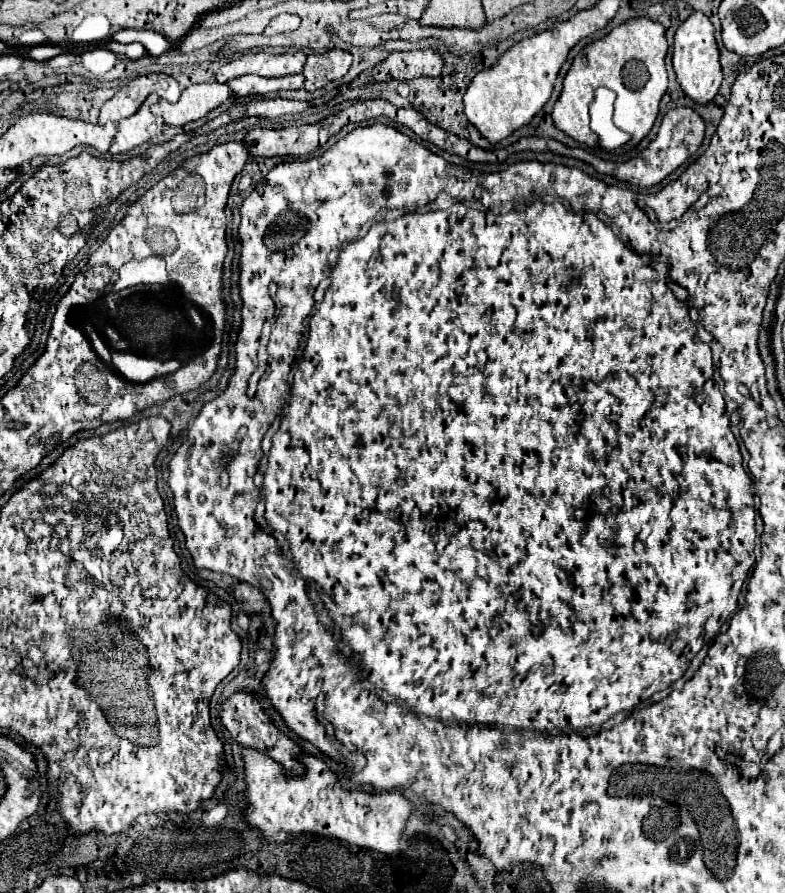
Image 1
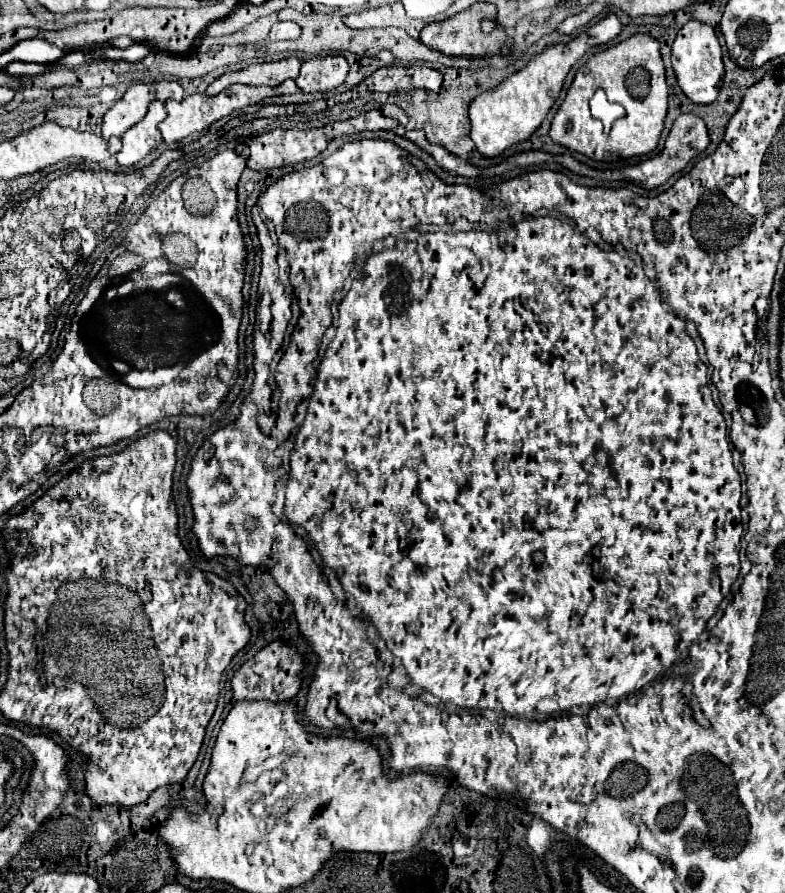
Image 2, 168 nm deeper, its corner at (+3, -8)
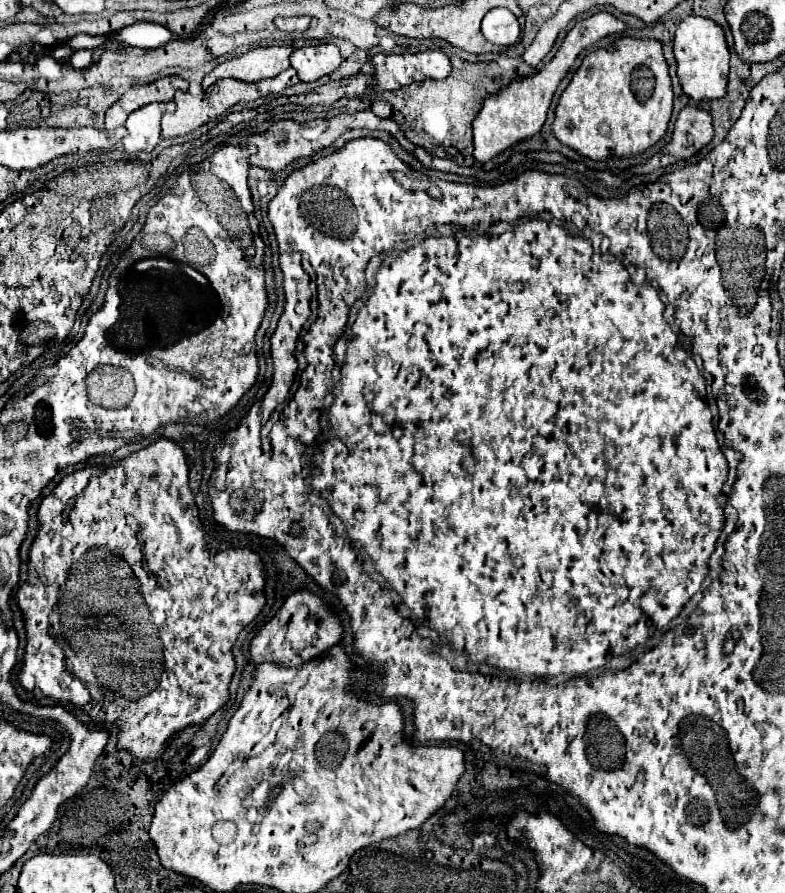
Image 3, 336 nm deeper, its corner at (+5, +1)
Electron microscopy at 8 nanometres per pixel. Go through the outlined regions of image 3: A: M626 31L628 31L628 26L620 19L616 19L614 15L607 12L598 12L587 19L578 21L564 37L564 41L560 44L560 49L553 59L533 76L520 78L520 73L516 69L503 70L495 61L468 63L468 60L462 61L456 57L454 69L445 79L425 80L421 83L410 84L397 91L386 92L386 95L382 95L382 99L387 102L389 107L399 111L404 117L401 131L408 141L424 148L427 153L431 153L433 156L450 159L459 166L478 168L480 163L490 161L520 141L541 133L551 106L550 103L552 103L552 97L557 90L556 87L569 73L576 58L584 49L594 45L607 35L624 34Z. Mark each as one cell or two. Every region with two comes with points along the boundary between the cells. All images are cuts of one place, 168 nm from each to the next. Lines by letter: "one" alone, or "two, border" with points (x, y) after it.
A: two, border (519, 78), (516, 77), (495, 95), (489, 95), (472, 121), (472, 153), (479, 163)

